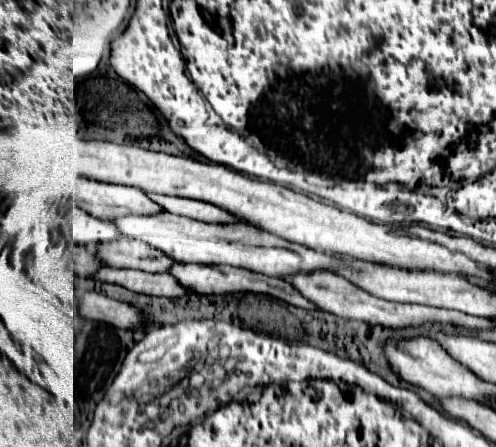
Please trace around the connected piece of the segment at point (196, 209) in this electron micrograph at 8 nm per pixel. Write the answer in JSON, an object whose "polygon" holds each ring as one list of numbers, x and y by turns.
{"polygon":[[150,193,150,197,156,199,156,203,160,203,170,213,186,215,186,217,192,217,198,221,206,221,206,223,240,221,234,215,230,215,228,211,224,211,212,203,204,203,204,201,196,201,196,199,182,199,182,197,166,197,166,195,156,195,156,193]]}

